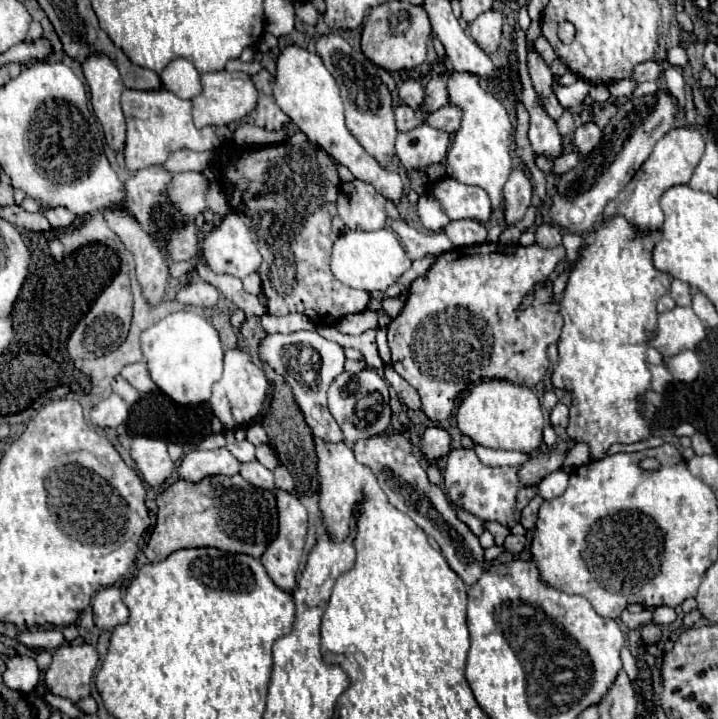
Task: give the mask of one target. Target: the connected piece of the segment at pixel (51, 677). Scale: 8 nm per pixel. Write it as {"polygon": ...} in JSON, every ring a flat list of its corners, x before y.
{"polygon":[[91,644,59,646,53,652,53,662,45,676,47,688,55,696,63,696,71,702,89,696,89,684,97,660,99,656]]}

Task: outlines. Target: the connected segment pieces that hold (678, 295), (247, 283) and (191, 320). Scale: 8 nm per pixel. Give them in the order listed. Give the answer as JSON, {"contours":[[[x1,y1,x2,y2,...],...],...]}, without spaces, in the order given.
{"contours":[[[673,280,671,284,671,298,677,302,677,306,691,306,691,290,685,282]],[[253,272,253,274,245,276,245,278,243,278,243,286,245,286,245,290,251,292,251,294,261,294,261,278,259,278,259,274]],[[181,310,169,314,141,334,141,350,147,360,151,380,173,402,183,406,199,406,209,400,213,384,223,372,223,346,217,330,203,316]]]}

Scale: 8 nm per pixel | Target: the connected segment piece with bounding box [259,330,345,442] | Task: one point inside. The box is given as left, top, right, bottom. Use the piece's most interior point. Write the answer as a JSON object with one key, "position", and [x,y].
{"position":[309,363]}

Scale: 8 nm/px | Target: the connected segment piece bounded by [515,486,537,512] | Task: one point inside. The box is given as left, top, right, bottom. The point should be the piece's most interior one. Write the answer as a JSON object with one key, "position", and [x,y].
{"position":[524,495]}

